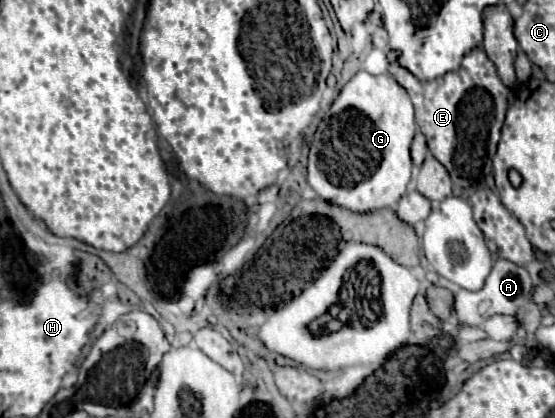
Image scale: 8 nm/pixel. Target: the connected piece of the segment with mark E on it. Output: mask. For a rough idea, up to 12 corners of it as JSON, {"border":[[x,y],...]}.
{"border":[[485,51],[419,83],[389,53],[453,185],[489,175],[509,91]]}

